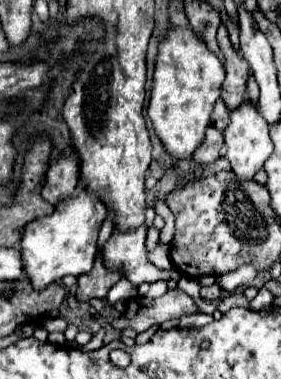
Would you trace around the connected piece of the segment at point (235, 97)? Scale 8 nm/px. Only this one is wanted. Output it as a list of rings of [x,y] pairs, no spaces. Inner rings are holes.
[[[224,24],[218,26],[218,46],[224,54],[226,80],[222,84],[222,100],[230,110],[240,106],[246,98],[246,78],[248,78],[248,62],[232,48],[228,38],[228,30]]]

